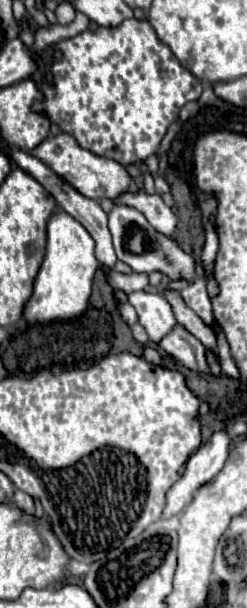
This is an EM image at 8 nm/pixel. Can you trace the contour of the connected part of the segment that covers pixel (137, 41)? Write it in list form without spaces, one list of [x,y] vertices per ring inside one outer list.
[[[125,20],[119,28],[99,28],[97,32],[83,32],[75,38],[63,40],[57,44],[63,52],[63,60],[57,60],[51,66],[55,76],[55,88],[41,84],[45,94],[43,102],[35,102],[35,110],[47,112],[51,122],[77,138],[77,142],[105,158],[113,158],[119,164],[133,164],[135,160],[145,160],[153,156],[159,148],[161,138],[167,132],[167,126],[177,120],[177,114],[183,104],[197,100],[203,92],[203,84],[185,70],[175,56],[171,56],[169,46],[165,46],[149,22]]]

